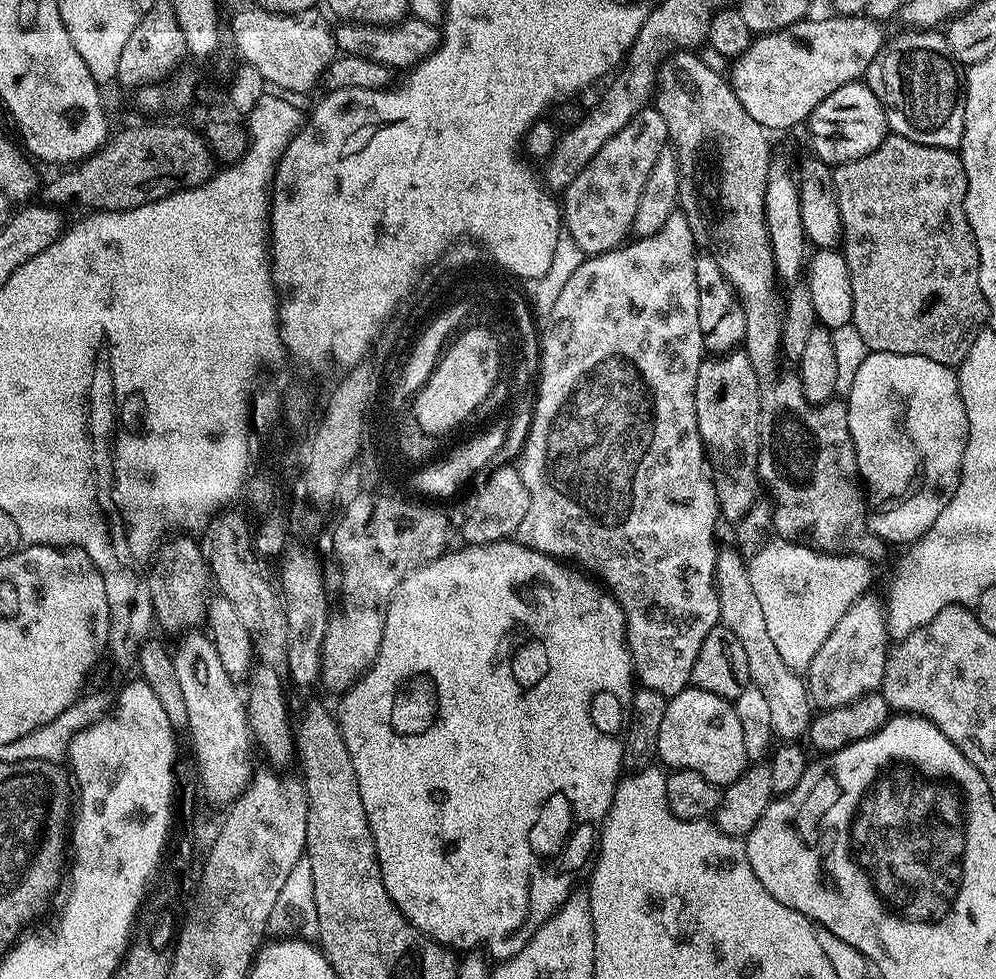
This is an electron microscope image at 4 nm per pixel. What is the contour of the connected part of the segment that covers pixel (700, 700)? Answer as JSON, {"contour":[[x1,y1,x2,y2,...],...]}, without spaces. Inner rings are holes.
{"contour":[[695,686,668,700,666,718,662,718,656,739,656,755,669,764,669,769,689,768,717,786,732,784,750,764,733,701]]}

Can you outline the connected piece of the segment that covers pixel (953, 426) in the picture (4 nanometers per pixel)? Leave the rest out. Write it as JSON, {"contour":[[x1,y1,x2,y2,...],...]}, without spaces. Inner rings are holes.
{"contour":[[869,352,862,362,862,367,858,370,858,375,854,378,854,386,850,386,850,390,846,393,846,403,848,405,848,421,850,422,850,438,854,442,860,479,866,489,866,503,870,509,868,513,868,529,888,546,892,546,892,544,908,546,915,541,921,540,926,534,926,530,930,530,930,526,934,526,934,522,938,519,938,514,942,514,942,510,946,510,950,498,954,498,954,494,958,490,960,467,962,466,962,458,968,441,966,406,962,406,959,375,949,365,930,362,930,358,911,356,910,354]]}

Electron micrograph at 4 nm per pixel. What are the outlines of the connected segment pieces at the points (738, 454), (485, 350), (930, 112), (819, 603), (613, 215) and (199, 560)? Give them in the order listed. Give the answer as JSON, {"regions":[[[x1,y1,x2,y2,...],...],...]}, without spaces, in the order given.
{"regions":[[[733,350,717,358,706,358,698,370,694,402,698,414,698,430,708,457,708,466,712,470,712,485,721,517,725,521,740,522,758,503,759,496,756,495,762,492,760,474,756,471,756,459,760,453,760,379,747,352]],[[484,326,466,328,456,336,461,335,456,341,453,339,443,349,436,368,425,379,412,401,418,426,429,437,440,436,443,432,458,427,475,408,477,410,481,407,489,391,489,382,496,381,499,377,501,354,496,337]],[[904,30,901,36,887,41,880,52,870,62,866,73,866,83,882,102,888,115,889,129,902,138,910,138,931,148,959,149,964,137,964,97,962,76,956,73,957,61,948,53,948,38,940,30]],[[769,539,760,545,758,551,751,553,747,561,750,585,754,588,755,597,762,606,766,618,767,633,774,642,775,649,782,656,790,670,807,673,808,664,822,650,822,642,830,638,834,626,842,619,842,614,850,610,861,596,869,591,872,584,873,565,863,556,841,556,827,552,815,552,812,548,797,546,789,540]],[[655,106,643,108,622,126,622,130,618,130,618,134,608,139,606,146,602,146,602,150,598,150,598,154,594,154,594,158,590,158,584,169,563,189,562,224,585,257,601,256,625,243,624,235,636,221,646,178,650,178,658,154,666,150,668,143,666,122,660,111]],[[180,534,168,538,161,543,148,565,146,573,152,614,158,628,164,632,180,632,188,634,205,623,208,618,208,602,210,589,214,581,208,568,206,558,202,554,199,543,189,535]]]}

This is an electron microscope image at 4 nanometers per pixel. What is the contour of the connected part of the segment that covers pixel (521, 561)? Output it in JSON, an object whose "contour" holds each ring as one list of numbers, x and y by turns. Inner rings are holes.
{"contour":[[510,539,510,540,499,540,499,541,498,541,498,542,490,542,490,543,489,543,489,544,469,544,469,546,468,546,468,548,466,548,466,549,464,549,464,550,461,550,461,551,459,551,459,552,458,552,458,553,450,553,450,552,447,552,447,551,445,551,445,553,444,553,444,555,443,555,443,556,439,556,439,558,438,558,438,559,437,559,437,560,432,560,432,561,430,561,430,563,429,563,429,564,423,564,423,565,422,565,422,567,420,567,420,568,416,568,416,569,415,569,415,570,413,570,413,571,412,571,412,573,411,573,411,574,410,574,410,575,408,575,408,577,407,577,407,578,405,578,405,579,404,579,404,580,403,580,403,582,401,582,401,583,400,583,400,585,399,585,399,586,398,586,398,587,397,587,397,588,396,588,396,593,394,593,394,595,393,595,393,596,392,596,392,598,391,598,391,600,389,600,389,601,388,601,388,613,387,613,387,614,386,614,386,622,385,622,385,623,384,623,384,629,383,629,383,630,382,630,382,646,381,646,381,647,380,647,380,653,379,653,379,654,378,654,378,658,377,658,377,659,376,659,376,661,375,661,375,662,374,662,374,663,373,663,373,664,372,664,372,666,371,666,371,668,369,668,369,669,368,669,368,671,367,671,367,672,365,672,365,673,364,673,364,675,363,675,363,676,361,676,361,677,360,677,360,679,359,679,359,680,357,680,357,681,356,681,356,683,355,683,355,684,353,684,353,685,352,685,352,687,351,687,351,688,349,688,349,689,348,689,348,691,347,691,347,692,345,692,345,693,343,693,343,695,341,695,341,696,340,696,340,697,339,697,339,700,340,700,340,712,339,712,339,711,338,711,338,719,339,719,339,722,340,722,340,729,341,729,341,730,342,730,342,738,343,738,343,739,344,739,344,741,345,741,345,742,346,742,346,750,350,750,350,762,354,762,354,774,358,774,358,794,362,794,362,806,366,806,366,818,367,818,367,819,368,819,368,821,369,821,369,822,370,822,370,830,371,830,371,831,372,831,372,833,373,833,373,834,374,834,374,846,375,846,375,847,376,847,376,857,377,857,377,858,378,858,378,859,379,859,379,860,380,860,380,873,381,873,381,874,382,874,382,882,383,882,383,883,384,883,384,885,385,885,385,886,386,886,386,890,387,890,387,891,388,891,388,893,389,893,389,894,390,894,390,898,391,898,391,899,392,899,392,901,394,901,394,902,395,902,395,904,396,904,396,905,397,905,397,906,398,906,398,910,399,910,399,911,400,911,400,912,401,912,401,913,402,913,402,914,403,914,403,916,404,916,404,917,406,917,406,918,407,918,407,920,408,920,408,921,409,921,409,922,411,922,411,924,412,924,412,925,414,925,414,926,415,926,415,928,417,928,417,929,418,929,418,930,419,930,419,931,420,931,420,932,424,932,424,933,425,933,425,934,427,934,427,936,428,936,428,937,430,937,430,939,432,939,432,940,436,940,436,941,438,941,438,943,439,943,439,944,443,944,443,945,444,945,444,947,445,947,445,948,450,948,450,949,453,949,453,950,461,950,461,949,460,949,460,948,464,948,464,949,463,949,463,950,476,950,476,949,479,949,479,948,480,948,480,947,481,947,481,946,480,946,480,945,479,945,479,944,488,944,488,948,489,948,489,950,490,950,490,951,492,951,492,952,493,952,493,954,494,954,494,955,496,955,496,956,497,956,497,957,496,957,496,958,495,958,495,959,496,959,496,960,497,960,497,961,500,961,500,962,503,962,503,961,505,961,505,960,509,960,509,958,511,958,511,957,512,957,512,956,513,956,513,955,514,955,514,954,518,954,518,950,522,950,522,946,526,946,526,942,530,942,530,938,531,938,531,937,532,937,532,935,534,935,534,933,535,933,535,932,536,932,536,931,538,931,538,929,539,929,539,928,541,928,541,926,543,926,543,924,545,924,545,922,546,922,546,921,547,921,547,920,548,920,548,919,550,919,550,917,552,917,552,915,554,915,554,913,556,913,556,911,557,911,557,910,558,910,558,909,560,909,560,908,561,908,561,906,562,906,562,905,563,905,563,904,564,904,564,899,566,899,566,897,567,897,567,896,568,896,568,894,569,894,569,892,571,892,571,891,573,891,573,888,574,888,574,884,572,884,572,879,574,879,574,878,575,878,575,876,576,876,576,872,580,872,580,871,582,871,582,870,583,870,583,868,584,868,584,867,585,867,585,868,584,868,584,871,585,871,585,869,587,869,587,868,588,868,588,867,589,867,589,864,590,864,590,861,591,861,591,860,592,860,592,859,593,859,593,857,595,857,595,855,596,855,596,853,597,853,597,851,598,851,598,845,599,845,599,842,600,842,600,830,601,830,601,828,603,828,603,826,604,826,604,820,605,820,605,819,606,819,606,818,607,818,607,817,608,817,608,811,609,811,609,810,610,810,610,806,611,806,611,805,612,805,612,799,613,799,613,798,614,798,614,794,615,794,615,793,616,793,616,785,617,785,617,783,618,783,618,781,619,781,619,780,620,780,620,779,621,779,621,776,622,776,622,765,623,765,623,763,624,763,624,735,625,735,625,732,626,732,626,702,628,702,628,701,631,701,631,699,632,699,632,694,633,694,633,691,634,691,634,669,633,669,633,666,632,666,632,655,631,655,631,654,630,654,630,650,629,650,629,649,628,649,628,642,627,642,627,640,625,640,625,639,624,639,624,615,623,615,623,614,622,614,622,610,621,610,621,609,620,609,620,607,619,607,619,606,618,606,618,602,617,602,617,601,616,601,616,599,615,599,615,598,613,598,613,597,612,597,612,596,611,596,611,595,610,595,610,594,609,594,609,593,608,593,608,592,607,592,607,591,605,591,605,589,604,589,604,588,603,588,603,587,601,587,601,585,600,585,600,584,599,584,599,583,597,583,597,581,596,581,596,580,595,580,595,579,592,579,592,578,589,578,589,577,588,577,588,576,587,576,587,575,585,575,585,573,584,573,584,572,583,572,583,571,580,571,580,570,577,570,577,569,576,569,576,568,575,568,575,567,572,567,572,566,569,566,569,565,568,565,568,564,567,564,567,563,564,563,564,562,561,562,561,561,559,561,559,560,557,560,557,559,556,559,556,557,554,557,554,556,548,556,548,555,547,555,547,554,546,554,546,553,545,553,545,552,539,552,539,551,538,551,538,550,534,550,534,549,533,549,533,548,528,548,528,547,527,547,527,546,525,546,525,545,524,545,524,544,522,544,522,543,519,543,519,542,517,542,517,541,516,541,516,540,515,540,515,539]]}

